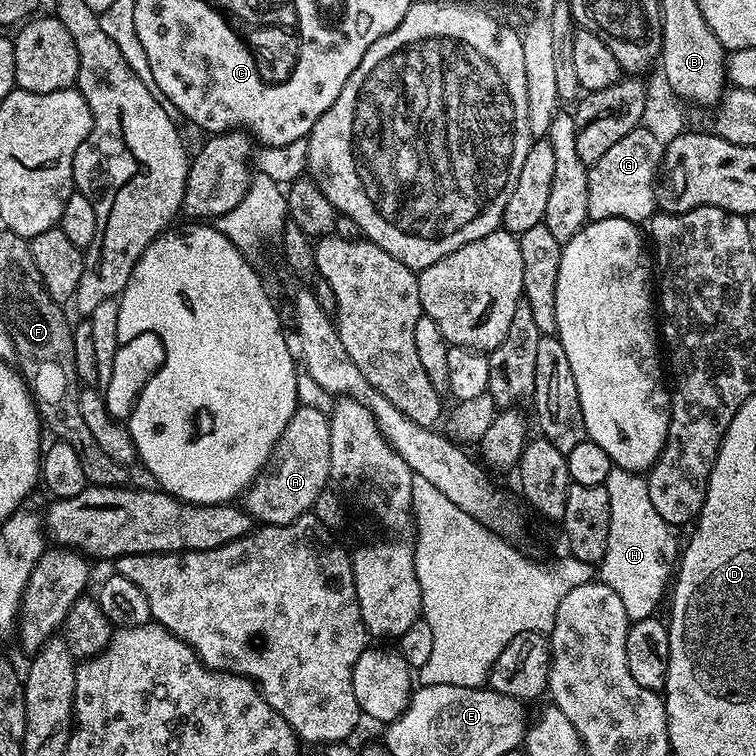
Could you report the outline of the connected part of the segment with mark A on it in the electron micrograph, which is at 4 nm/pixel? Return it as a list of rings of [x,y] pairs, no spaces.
[[[297,407],[274,446],[272,457],[243,493],[242,507],[253,521],[261,525],[289,524],[313,511],[316,500],[329,487],[332,474],[329,419],[329,413],[322,410]]]

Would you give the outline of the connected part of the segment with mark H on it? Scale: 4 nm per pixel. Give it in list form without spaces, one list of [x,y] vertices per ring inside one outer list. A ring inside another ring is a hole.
[[[615,466],[607,475],[604,483],[607,497],[610,501],[610,535],[607,539],[606,554],[598,565],[598,578],[616,594],[625,607],[629,621],[641,620],[653,615],[664,594],[666,594],[675,564],[680,552],[680,542],[677,542],[673,525],[668,524],[650,500],[647,479],[637,472]]]

